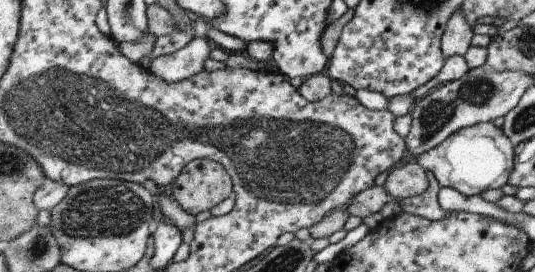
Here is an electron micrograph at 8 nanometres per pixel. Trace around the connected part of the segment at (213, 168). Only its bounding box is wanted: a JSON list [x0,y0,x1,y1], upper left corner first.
[168,158,232,215]

